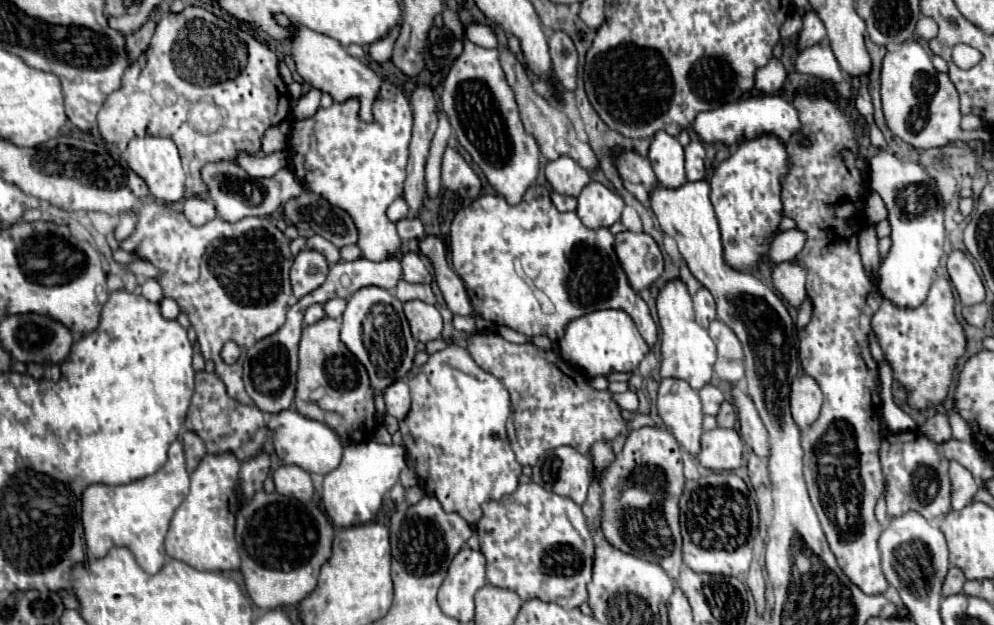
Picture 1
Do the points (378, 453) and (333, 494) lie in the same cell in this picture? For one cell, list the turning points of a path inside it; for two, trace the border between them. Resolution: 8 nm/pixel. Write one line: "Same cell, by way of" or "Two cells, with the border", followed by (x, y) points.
Same cell, by way of (355, 480)

